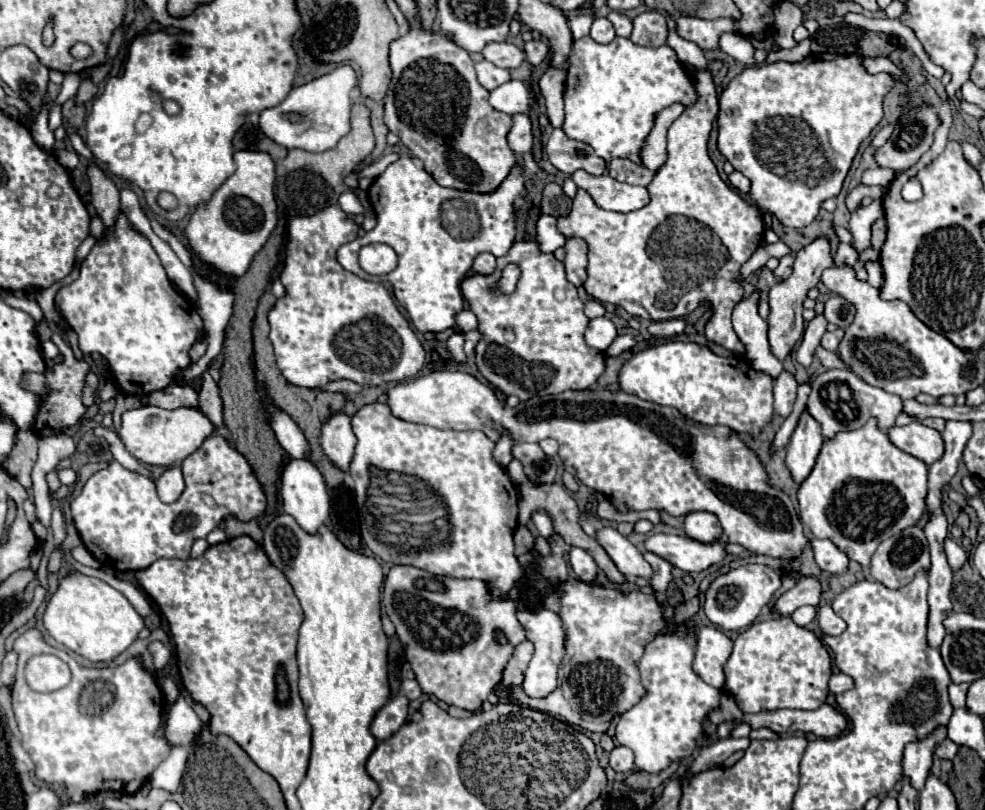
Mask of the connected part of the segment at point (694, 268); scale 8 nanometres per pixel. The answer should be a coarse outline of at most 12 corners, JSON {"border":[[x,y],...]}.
{"border":[[710,72],[668,130],[634,212],[578,190],[558,218],[588,244],[584,288],[654,322],[730,316],[764,222],[706,144]]}

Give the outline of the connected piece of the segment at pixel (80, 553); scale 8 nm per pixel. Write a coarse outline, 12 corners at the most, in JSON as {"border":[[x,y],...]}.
{"border":[[72,548],[72,556],[92,568],[100,568],[100,562],[84,548]]}

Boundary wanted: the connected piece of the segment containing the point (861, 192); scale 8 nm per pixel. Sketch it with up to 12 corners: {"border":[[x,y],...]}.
{"border":[[858,184],[848,196],[850,212],[856,210],[864,196],[880,198],[886,188]]}

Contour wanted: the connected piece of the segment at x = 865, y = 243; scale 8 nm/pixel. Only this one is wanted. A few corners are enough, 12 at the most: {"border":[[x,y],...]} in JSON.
{"border":[[880,200],[858,208],[850,220],[858,252],[870,248],[870,226],[884,218]]}

